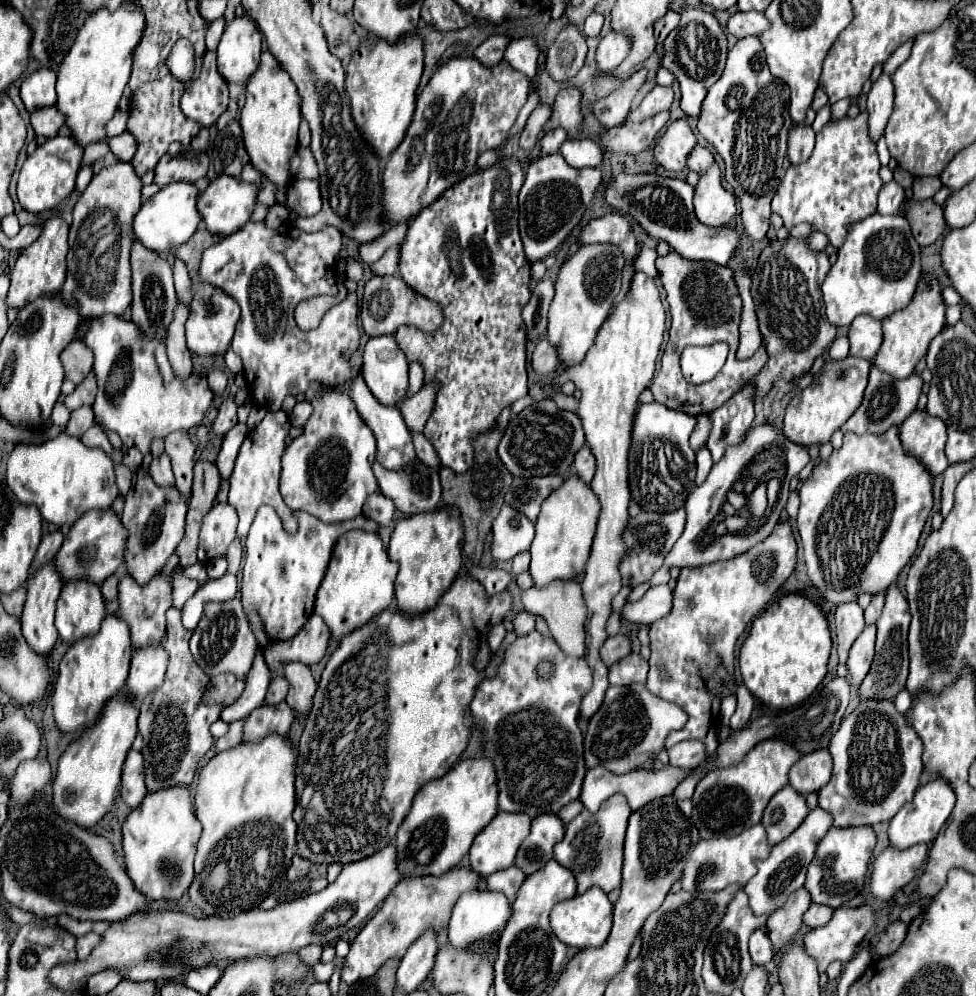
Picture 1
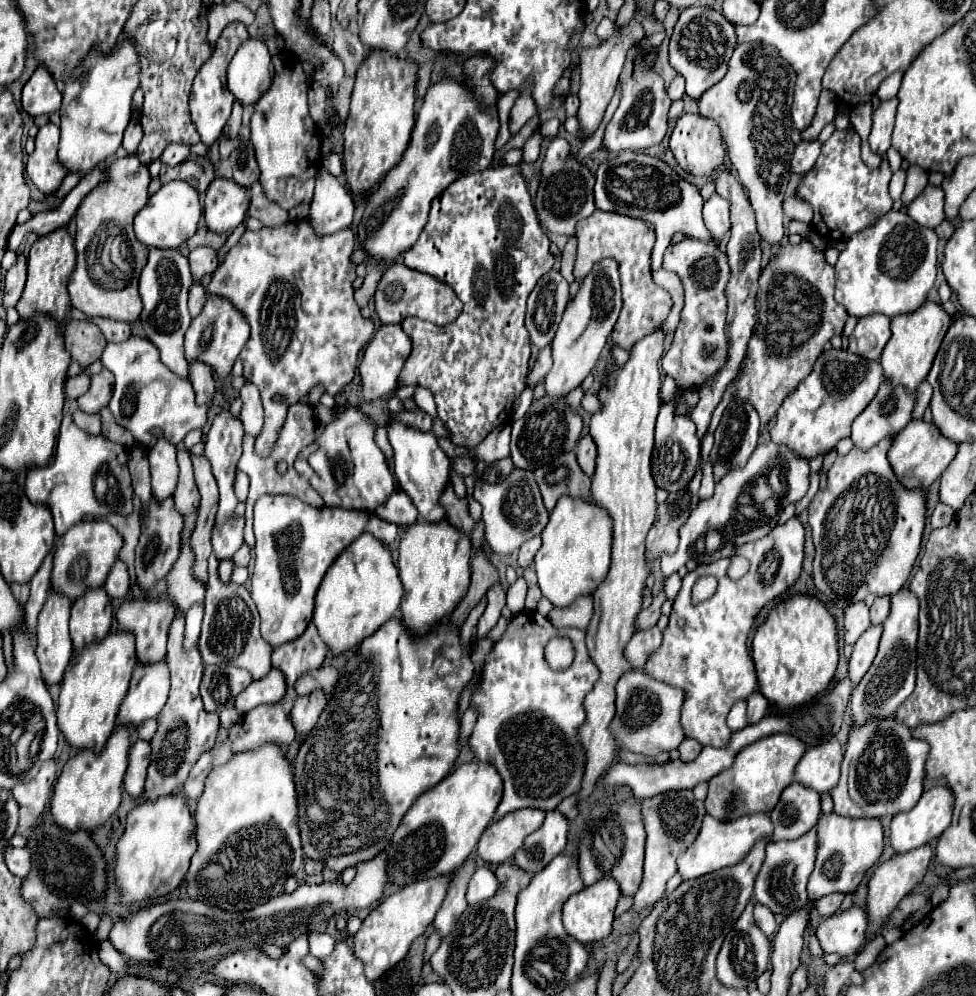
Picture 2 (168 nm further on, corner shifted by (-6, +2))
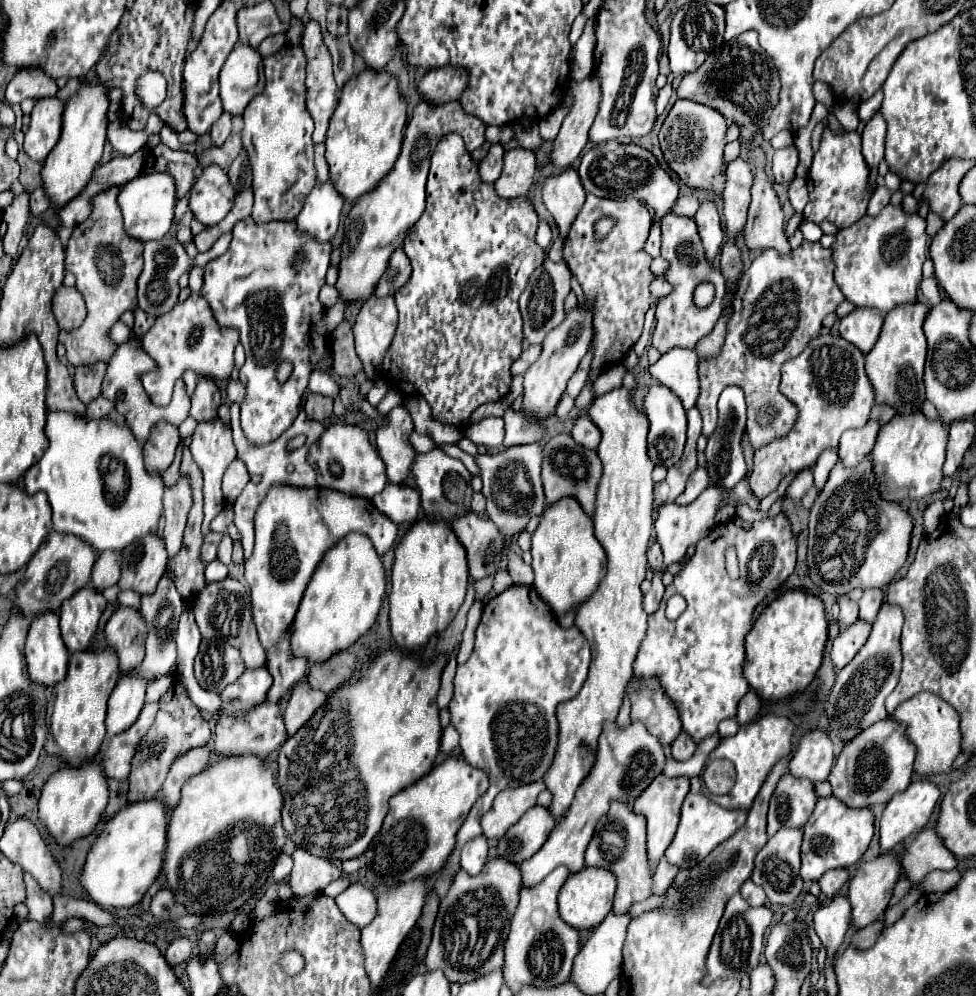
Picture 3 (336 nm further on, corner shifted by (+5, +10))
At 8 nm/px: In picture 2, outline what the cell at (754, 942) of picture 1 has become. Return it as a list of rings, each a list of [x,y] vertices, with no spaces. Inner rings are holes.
[[[755,903],[755,913],[753,913],[753,915],[755,915],[755,923],[757,923],[757,927],[759,927],[767,937],[771,937],[771,935],[777,931],[775,917],[773,917],[773,913],[771,913],[767,907]]]

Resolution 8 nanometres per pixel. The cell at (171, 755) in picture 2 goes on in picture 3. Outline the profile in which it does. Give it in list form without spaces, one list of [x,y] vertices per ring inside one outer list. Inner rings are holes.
[[[180,681],[174,683],[174,689],[170,689],[166,695],[160,697],[160,711],[156,715],[154,725],[144,737],[142,749],[136,751],[132,759],[132,771],[130,771],[130,789],[128,789],[128,799],[130,803],[136,801],[148,801],[154,799],[156,793],[160,791],[172,763],[176,757],[188,753],[194,747],[204,747],[208,745],[212,737],[208,721],[200,715],[198,707],[188,699],[186,689],[180,685]]]

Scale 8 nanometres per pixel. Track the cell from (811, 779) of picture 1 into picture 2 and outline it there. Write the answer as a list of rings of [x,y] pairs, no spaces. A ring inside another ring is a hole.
[[[837,739],[809,749],[795,767],[795,781],[819,793],[831,791],[839,781],[843,747]]]

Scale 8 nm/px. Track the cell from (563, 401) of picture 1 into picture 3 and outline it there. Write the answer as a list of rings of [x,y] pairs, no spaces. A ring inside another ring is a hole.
[[[616,365],[610,371],[600,373],[600,377],[594,381],[594,393],[596,393],[596,397],[608,393],[614,387],[620,387],[624,375],[626,375],[626,367],[624,365]]]

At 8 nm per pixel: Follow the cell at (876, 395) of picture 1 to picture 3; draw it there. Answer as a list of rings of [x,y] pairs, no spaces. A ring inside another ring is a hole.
[[[870,421],[862,429],[850,429],[842,435],[838,455],[844,467],[856,467],[858,463],[862,463],[862,459],[866,459],[872,453],[878,429],[880,429],[880,423]]]

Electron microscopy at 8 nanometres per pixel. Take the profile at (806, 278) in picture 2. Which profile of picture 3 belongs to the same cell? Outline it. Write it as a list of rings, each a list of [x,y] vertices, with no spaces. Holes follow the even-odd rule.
[[[804,241],[790,255],[780,257],[772,249],[764,249],[744,273],[746,287],[738,301],[738,291],[732,301],[732,313],[726,323],[726,339],[720,353],[700,363],[700,397],[696,407],[702,413],[704,429],[708,437],[716,429],[718,421],[718,397],[726,385],[742,387],[748,405],[746,435],[752,449],[764,447],[768,441],[784,437],[796,423],[796,405],[778,393],[780,367],[786,359],[796,357],[804,347],[820,335],[822,319],[834,313],[844,301],[844,293],[836,287],[832,269],[832,249],[824,249],[818,241]],[[774,403],[778,417],[772,425],[762,427],[756,421],[756,413],[762,405]]]

